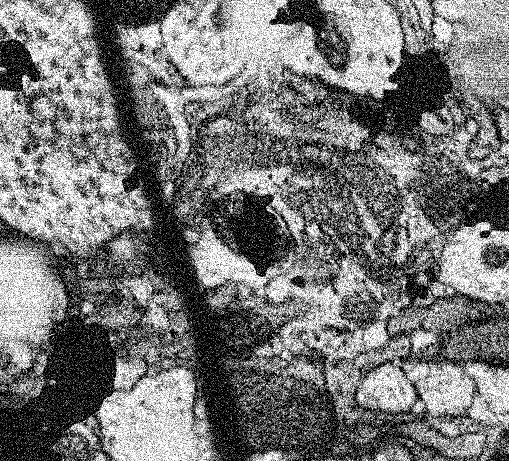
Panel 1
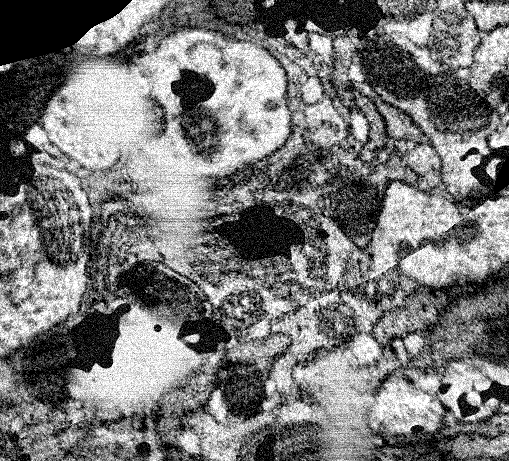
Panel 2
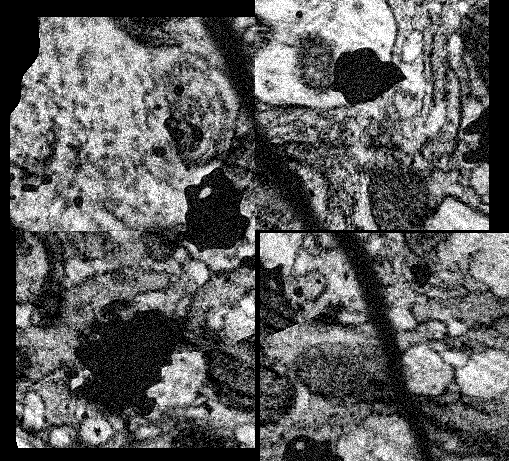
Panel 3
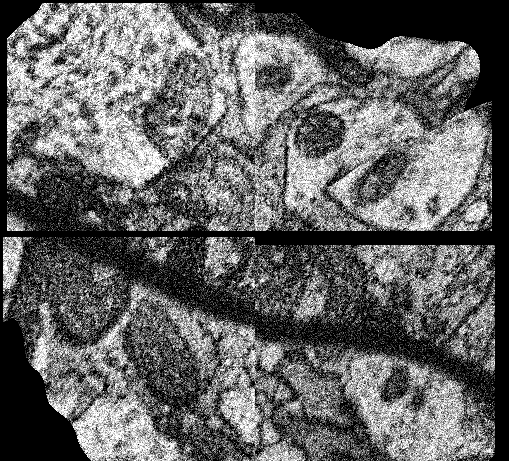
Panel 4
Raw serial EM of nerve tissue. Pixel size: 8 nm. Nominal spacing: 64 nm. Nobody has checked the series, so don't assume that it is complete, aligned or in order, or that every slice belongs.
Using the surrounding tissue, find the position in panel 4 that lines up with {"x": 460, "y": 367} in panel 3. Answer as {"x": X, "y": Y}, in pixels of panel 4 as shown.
{"x": 267, "y": 439}

